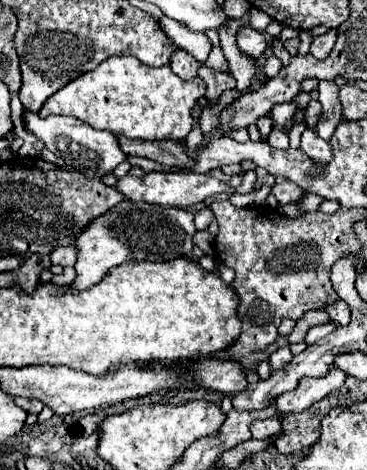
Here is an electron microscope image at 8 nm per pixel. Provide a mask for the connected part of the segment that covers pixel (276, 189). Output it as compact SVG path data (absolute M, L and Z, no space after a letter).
M279 181L273 185L271 195L279 201L279 203L289 203L293 199L301 199L303 197L303 189L299 189L299 185L291 185L291 181Z

